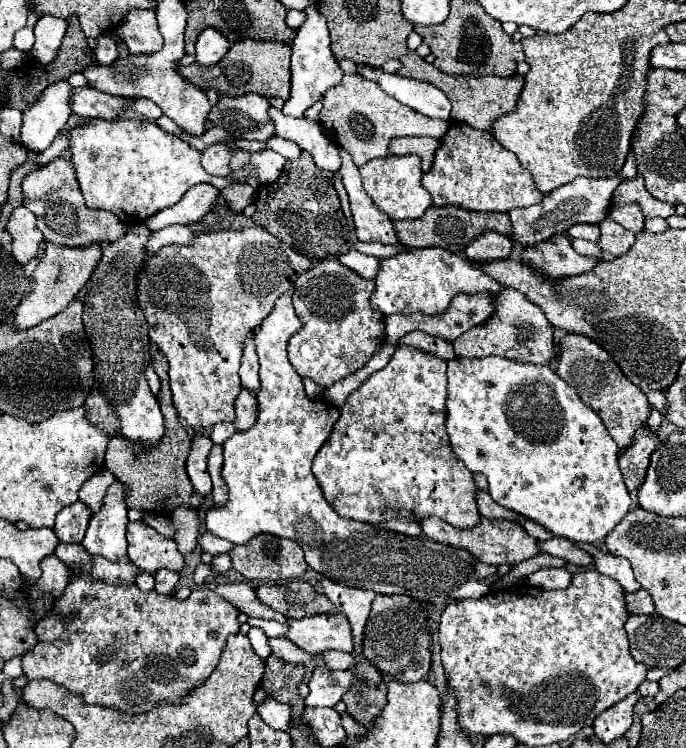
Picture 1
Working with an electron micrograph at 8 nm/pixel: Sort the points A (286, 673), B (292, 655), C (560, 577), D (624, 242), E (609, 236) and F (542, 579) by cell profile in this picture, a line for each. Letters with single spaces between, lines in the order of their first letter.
A
B
C F
D E

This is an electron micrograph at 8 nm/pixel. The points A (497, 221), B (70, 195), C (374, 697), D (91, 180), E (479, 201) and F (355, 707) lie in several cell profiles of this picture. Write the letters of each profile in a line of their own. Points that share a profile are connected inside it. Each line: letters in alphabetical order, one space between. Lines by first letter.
A
B
C F
D
E

